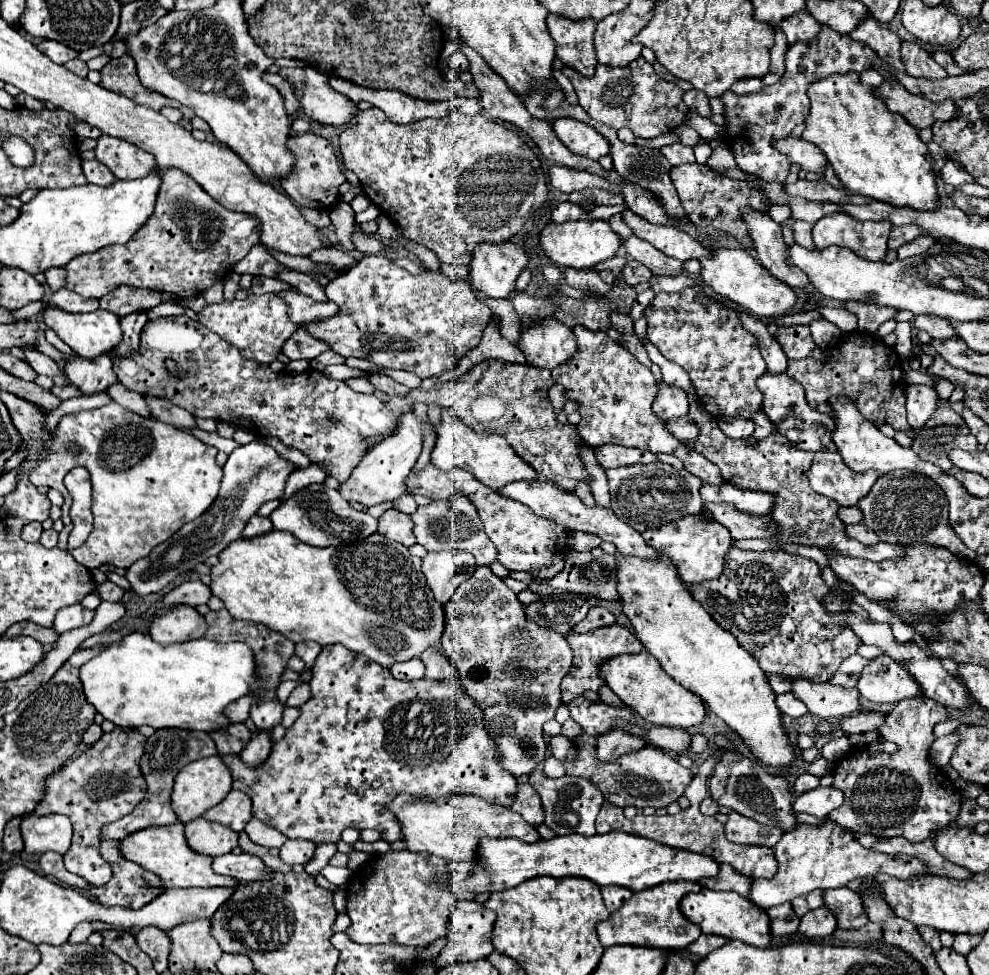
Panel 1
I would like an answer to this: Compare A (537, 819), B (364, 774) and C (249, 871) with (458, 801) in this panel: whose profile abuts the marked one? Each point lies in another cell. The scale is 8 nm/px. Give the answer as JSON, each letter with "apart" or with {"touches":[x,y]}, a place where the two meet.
{"A":{"touches":[522,817]},"B":{"touches":[436,800]},"C":"apart"}

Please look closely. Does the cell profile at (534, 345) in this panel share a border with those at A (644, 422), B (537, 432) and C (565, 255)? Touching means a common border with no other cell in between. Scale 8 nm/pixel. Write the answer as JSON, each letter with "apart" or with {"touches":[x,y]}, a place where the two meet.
{"A":{"touches":[573,355]},"B":{"touches":[540,367]},"C":"apart"}

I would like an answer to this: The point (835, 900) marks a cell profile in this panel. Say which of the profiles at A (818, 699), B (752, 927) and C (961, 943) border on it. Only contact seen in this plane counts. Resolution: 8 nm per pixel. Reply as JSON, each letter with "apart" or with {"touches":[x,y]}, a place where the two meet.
{"A":"apart","B":"apart","C":"apart"}

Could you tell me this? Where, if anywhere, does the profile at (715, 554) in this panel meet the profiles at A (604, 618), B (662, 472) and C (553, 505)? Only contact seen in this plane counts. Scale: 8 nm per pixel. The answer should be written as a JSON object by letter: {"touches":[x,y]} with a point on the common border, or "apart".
{"A":"apart","B":{"touches":[669,522]},"C":{"touches":[648,543]}}

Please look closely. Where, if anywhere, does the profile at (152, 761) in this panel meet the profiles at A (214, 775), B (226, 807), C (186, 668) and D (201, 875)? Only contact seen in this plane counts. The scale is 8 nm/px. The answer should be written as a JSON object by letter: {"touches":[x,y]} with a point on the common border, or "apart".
{"A":{"touches":[175,779]},"B":"apart","C":{"touches":[184,728]},"D":{"touches":[150,826]}}

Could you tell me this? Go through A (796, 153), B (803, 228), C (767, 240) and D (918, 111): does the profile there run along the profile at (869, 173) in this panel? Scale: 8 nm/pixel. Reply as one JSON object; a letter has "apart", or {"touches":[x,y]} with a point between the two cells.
{"A":{"touches":[817,146]},"B":"apart","C":"apart","D":{"touches":[902,116]}}

